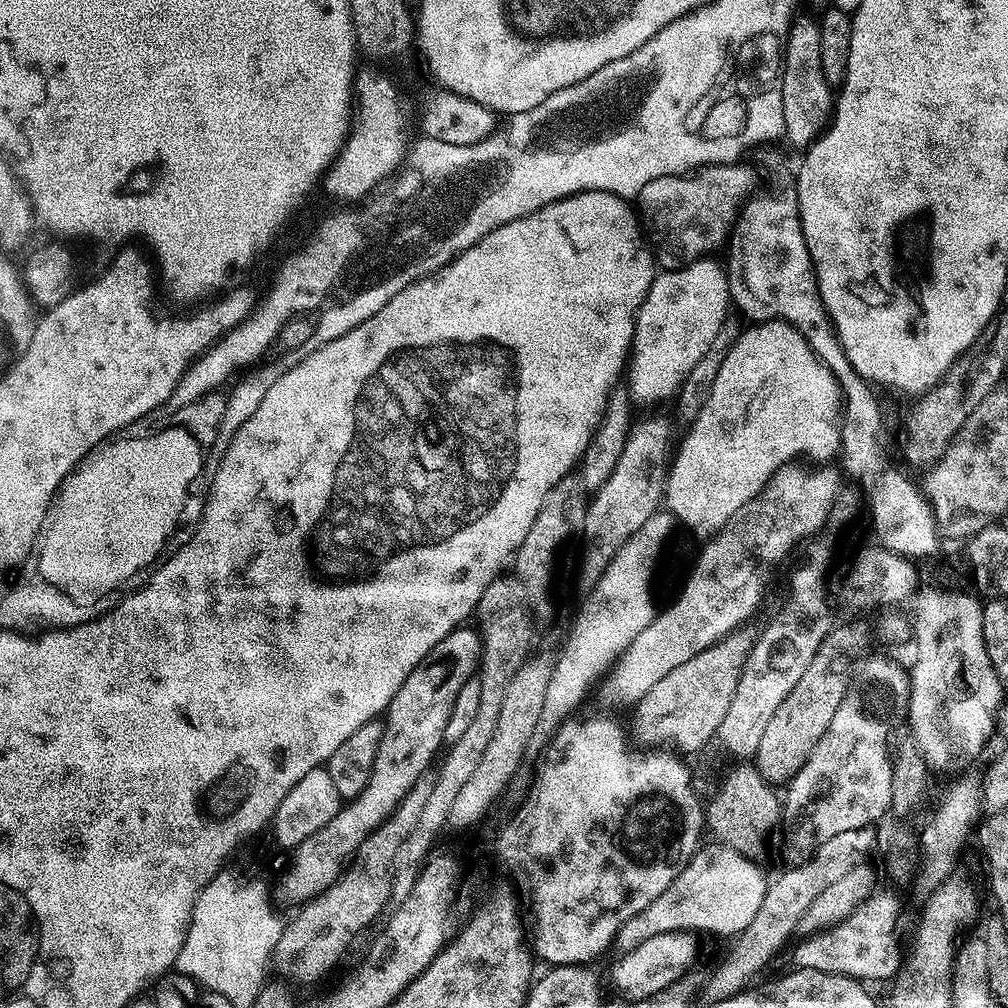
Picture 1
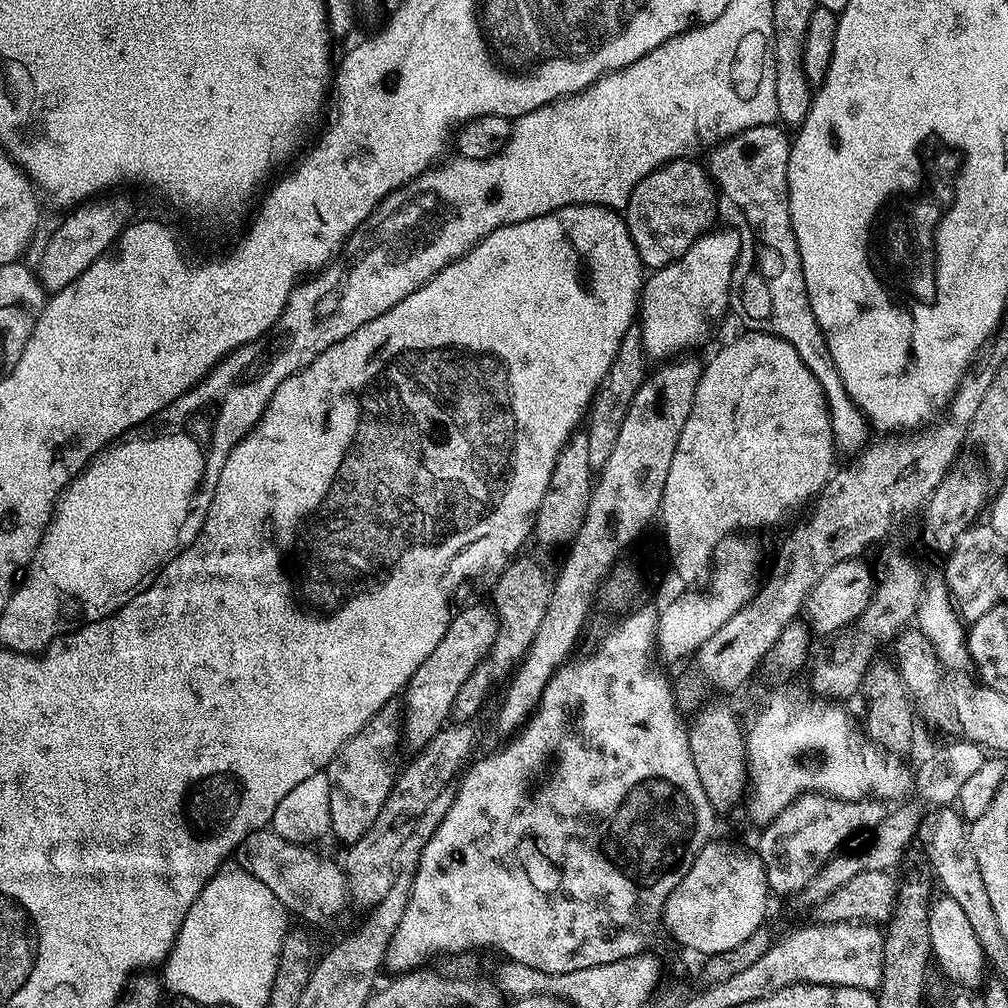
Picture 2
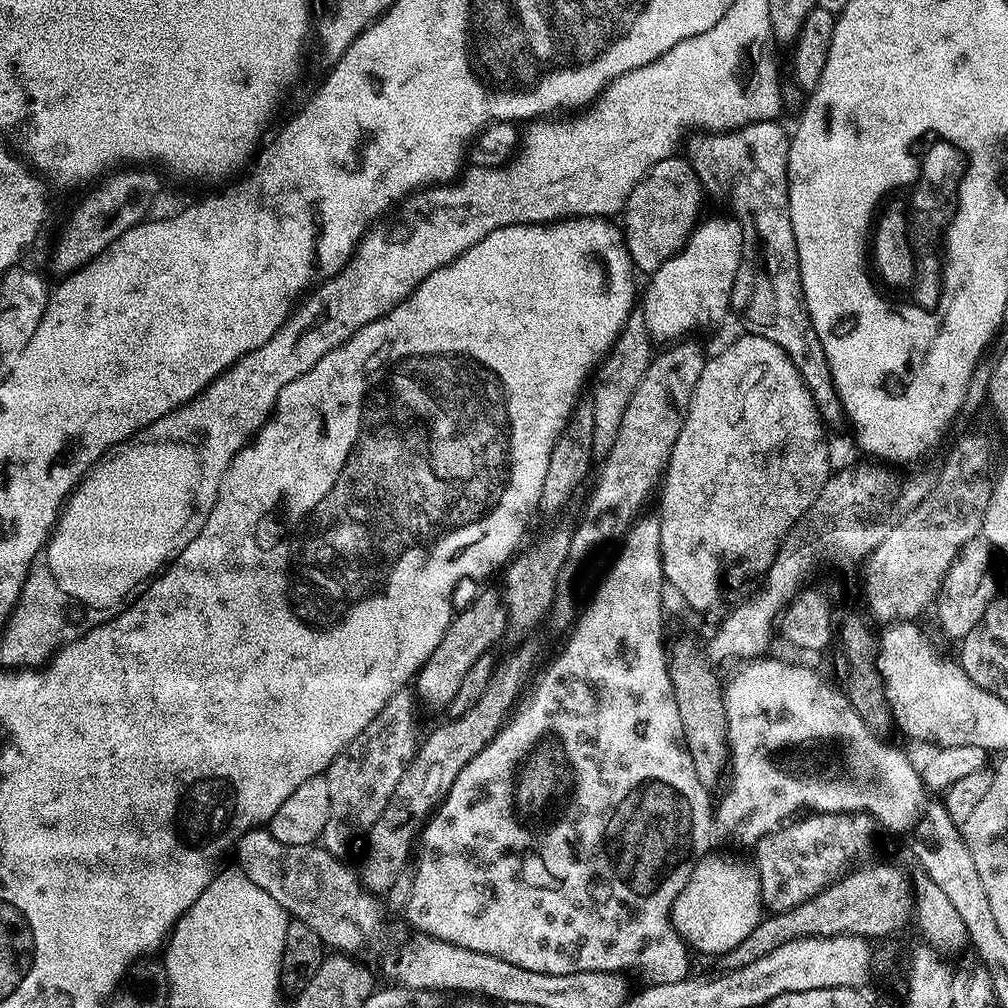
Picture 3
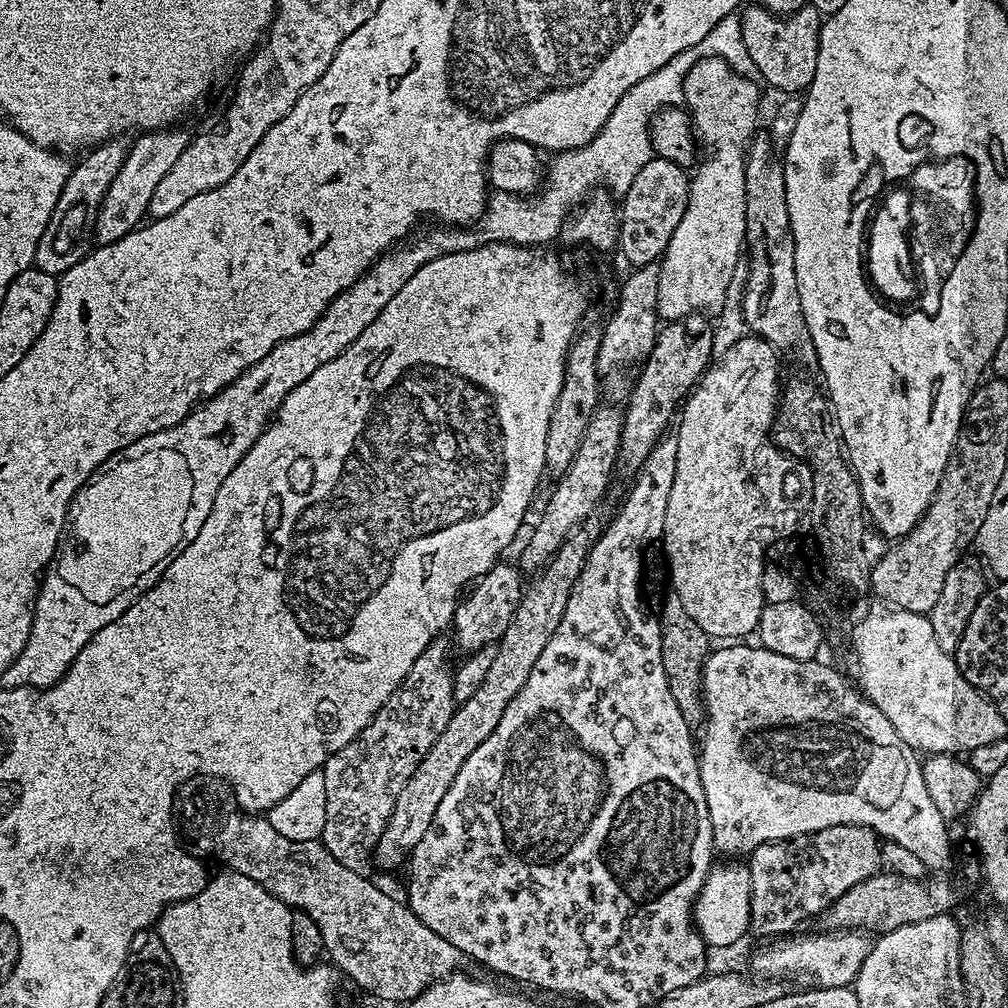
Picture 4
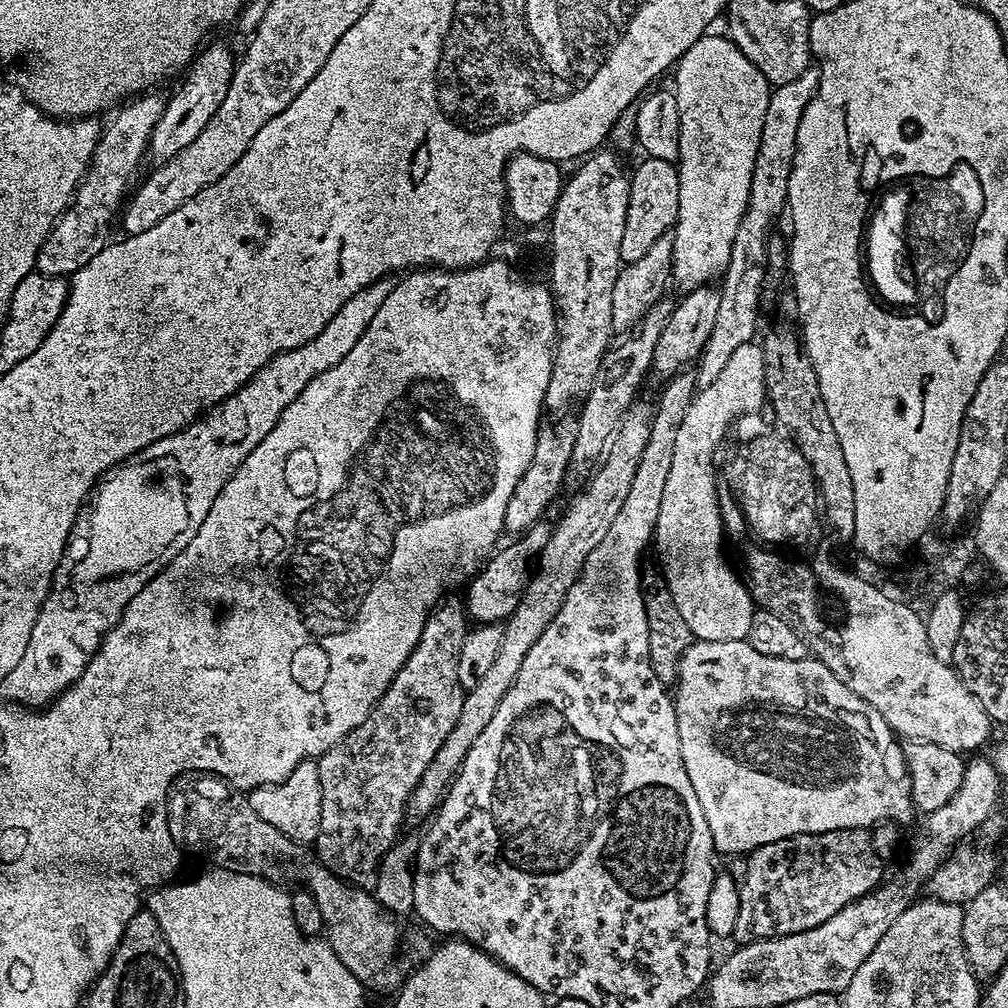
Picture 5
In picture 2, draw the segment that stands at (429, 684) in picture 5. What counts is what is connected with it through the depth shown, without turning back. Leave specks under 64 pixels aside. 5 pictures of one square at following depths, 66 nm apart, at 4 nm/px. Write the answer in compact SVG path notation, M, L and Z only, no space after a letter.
M393 702L382 706L354 738L350 738L334 754L327 766L328 781L330 782L330 829L331 835L340 840L355 842L360 835L372 825L374 818L388 801L392 789L392 781L398 775L396 751L402 748L404 734L404 714L399 703Z

